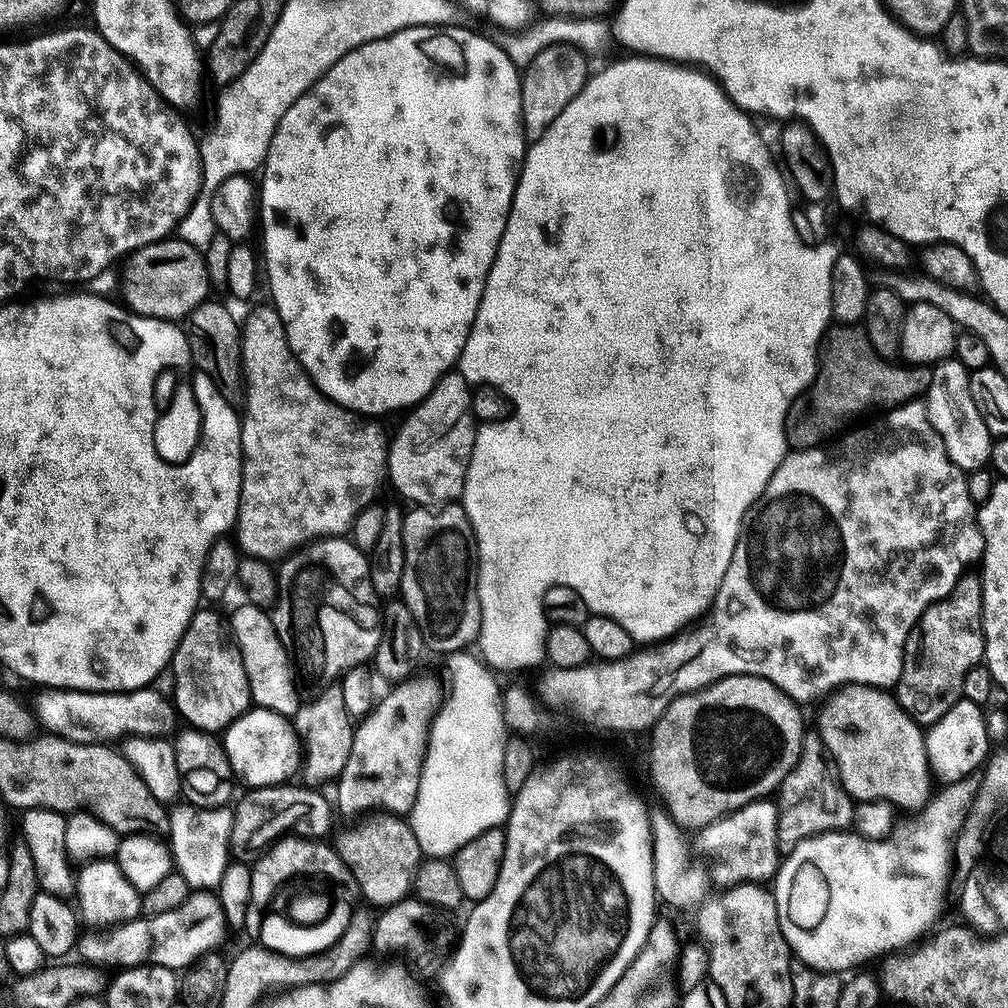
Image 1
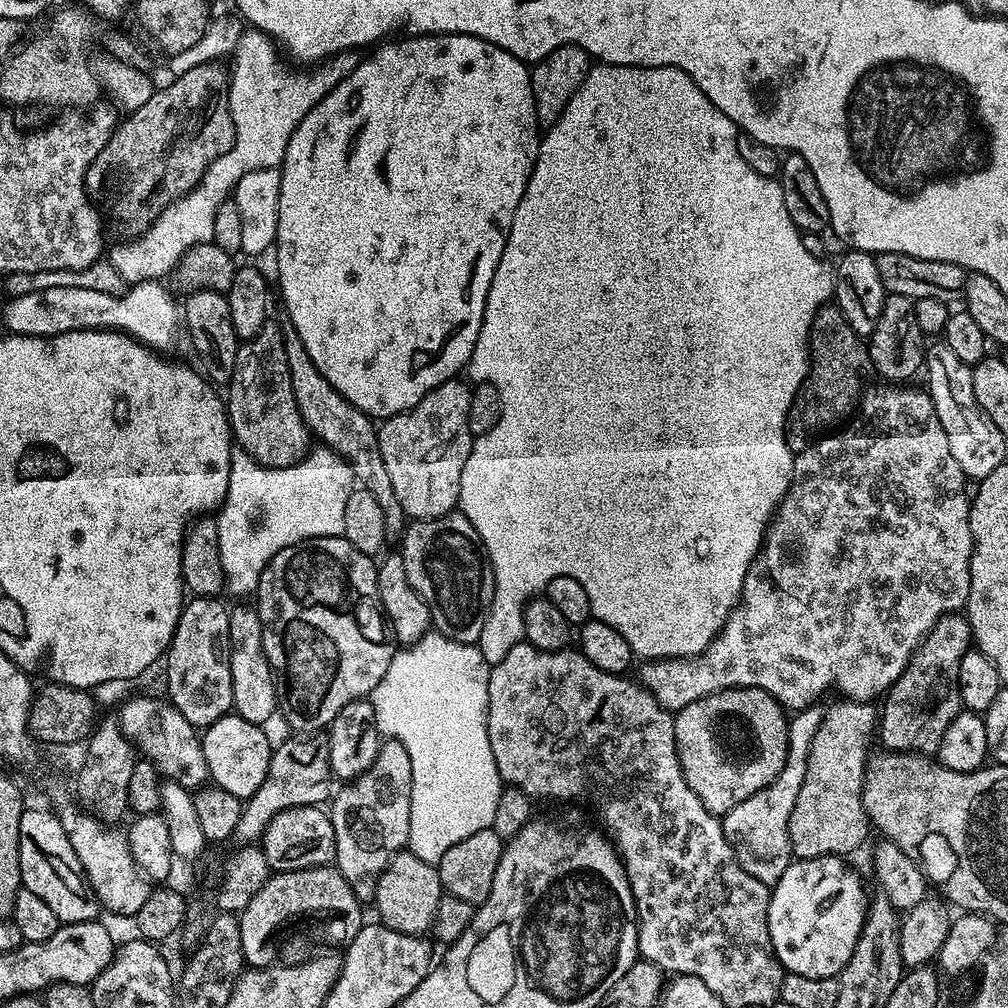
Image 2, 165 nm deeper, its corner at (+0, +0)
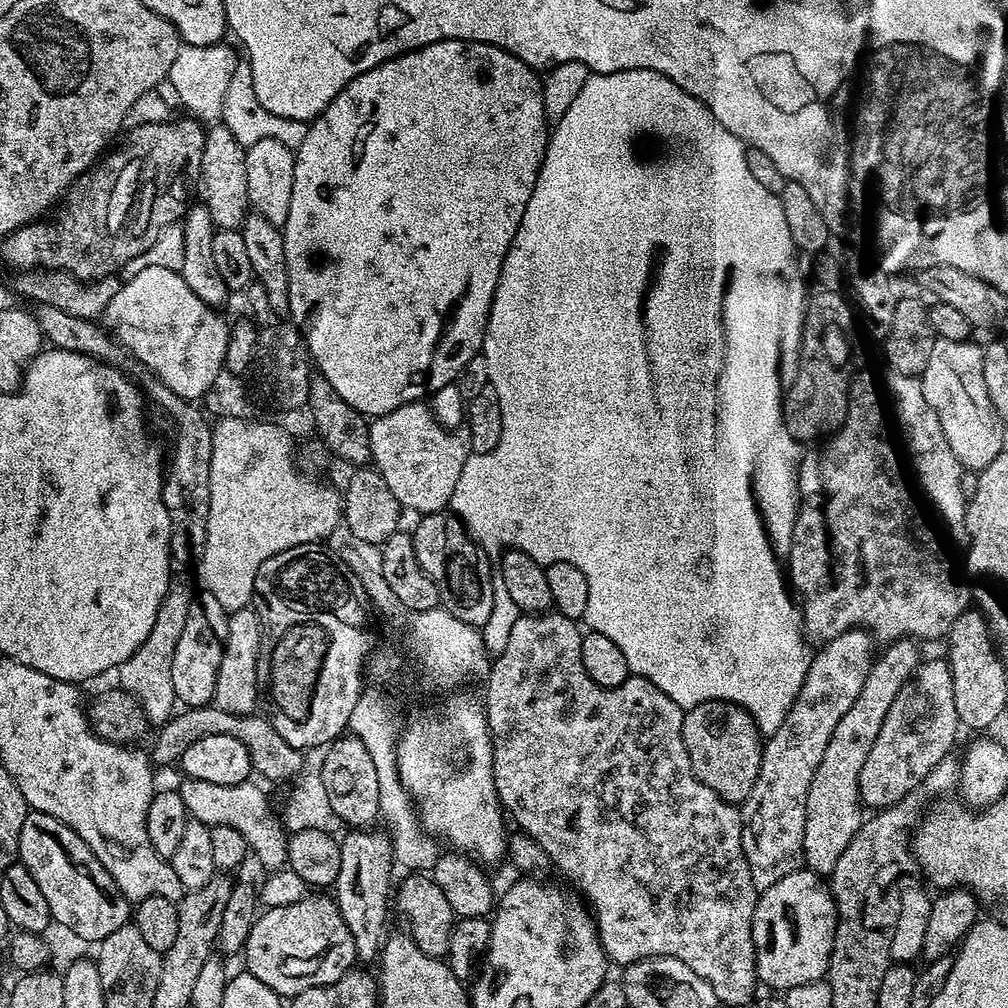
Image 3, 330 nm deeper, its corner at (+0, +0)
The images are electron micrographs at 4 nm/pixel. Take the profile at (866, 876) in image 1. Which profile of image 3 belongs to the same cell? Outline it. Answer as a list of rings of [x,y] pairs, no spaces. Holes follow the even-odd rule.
[[[816,872],[786,874],[782,882],[759,893],[752,937],[756,951],[756,975],[761,985],[787,990],[827,977],[836,933],[836,903],[831,887]]]

